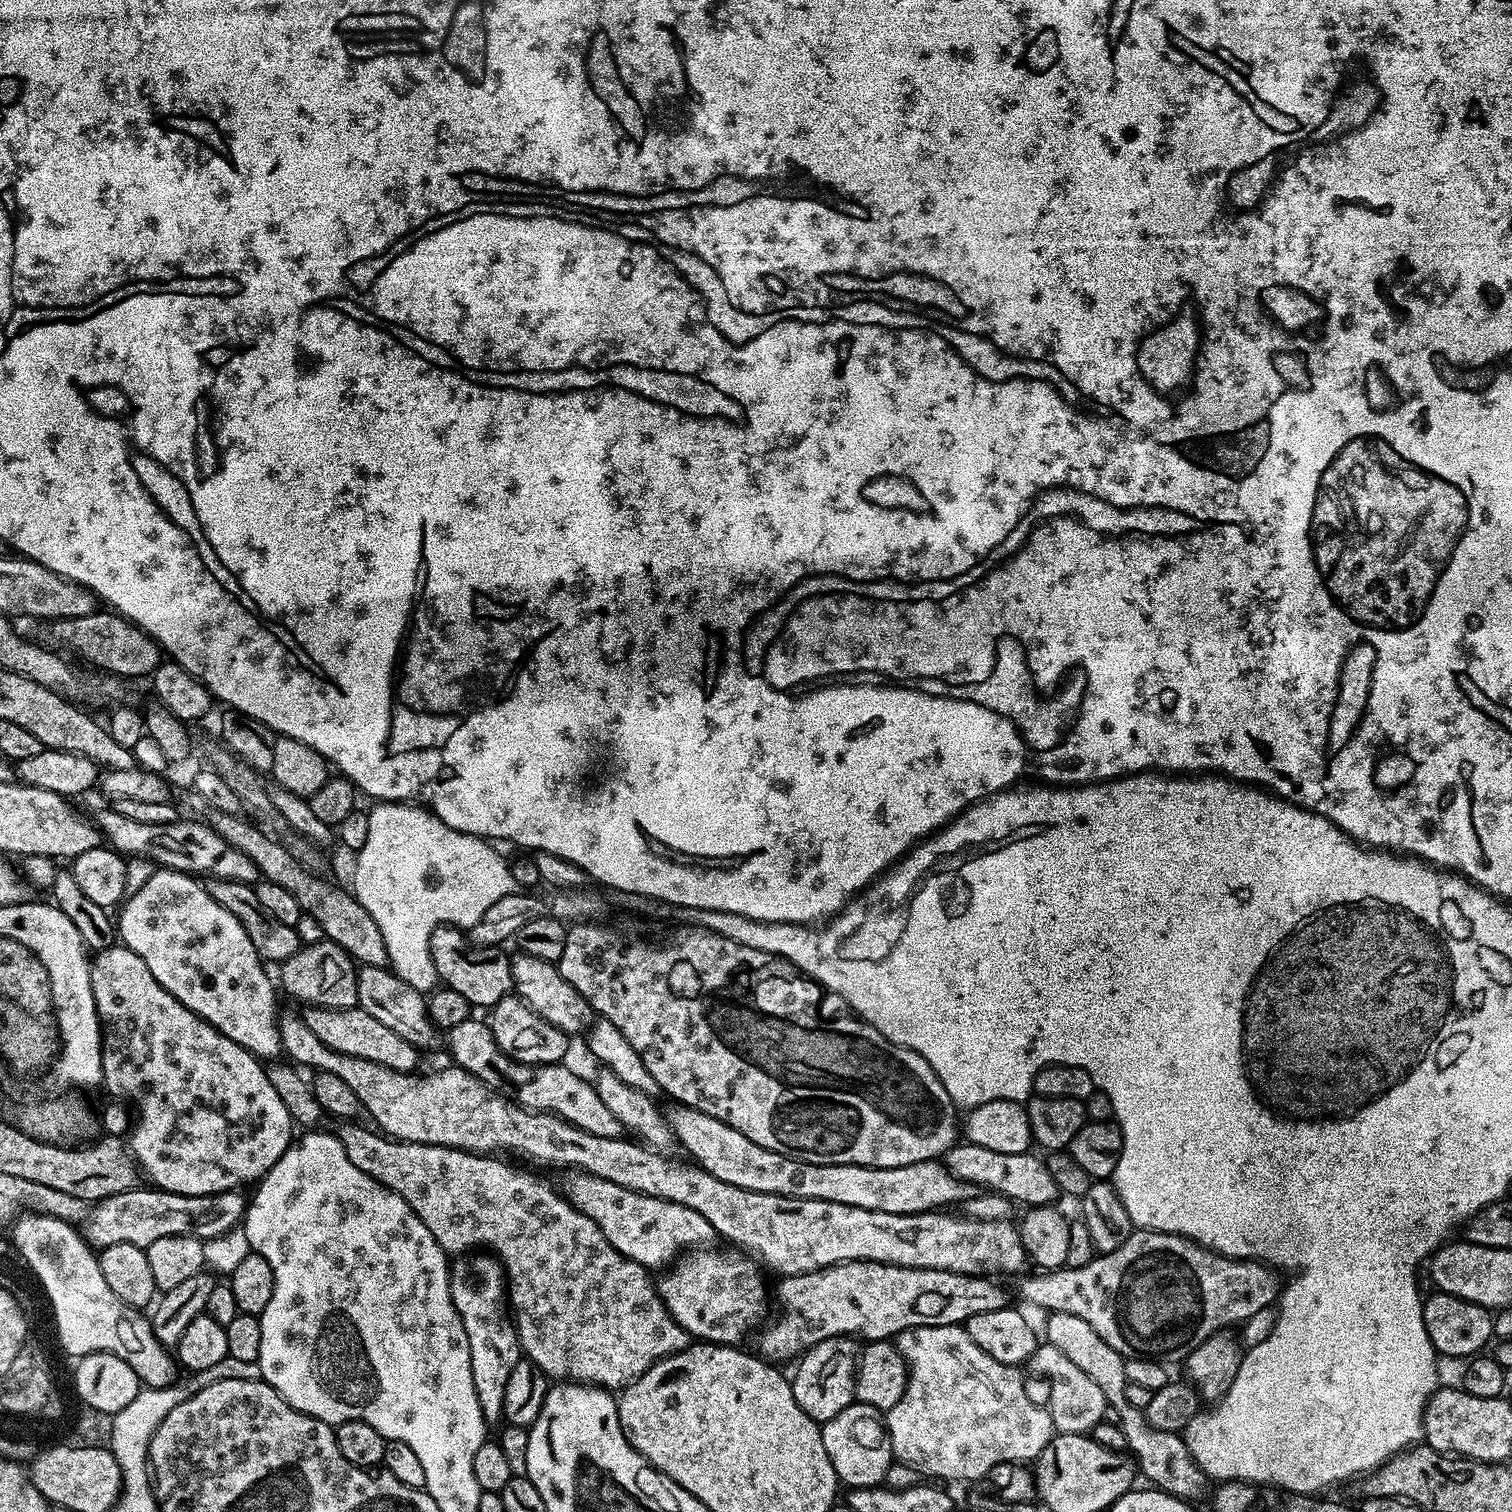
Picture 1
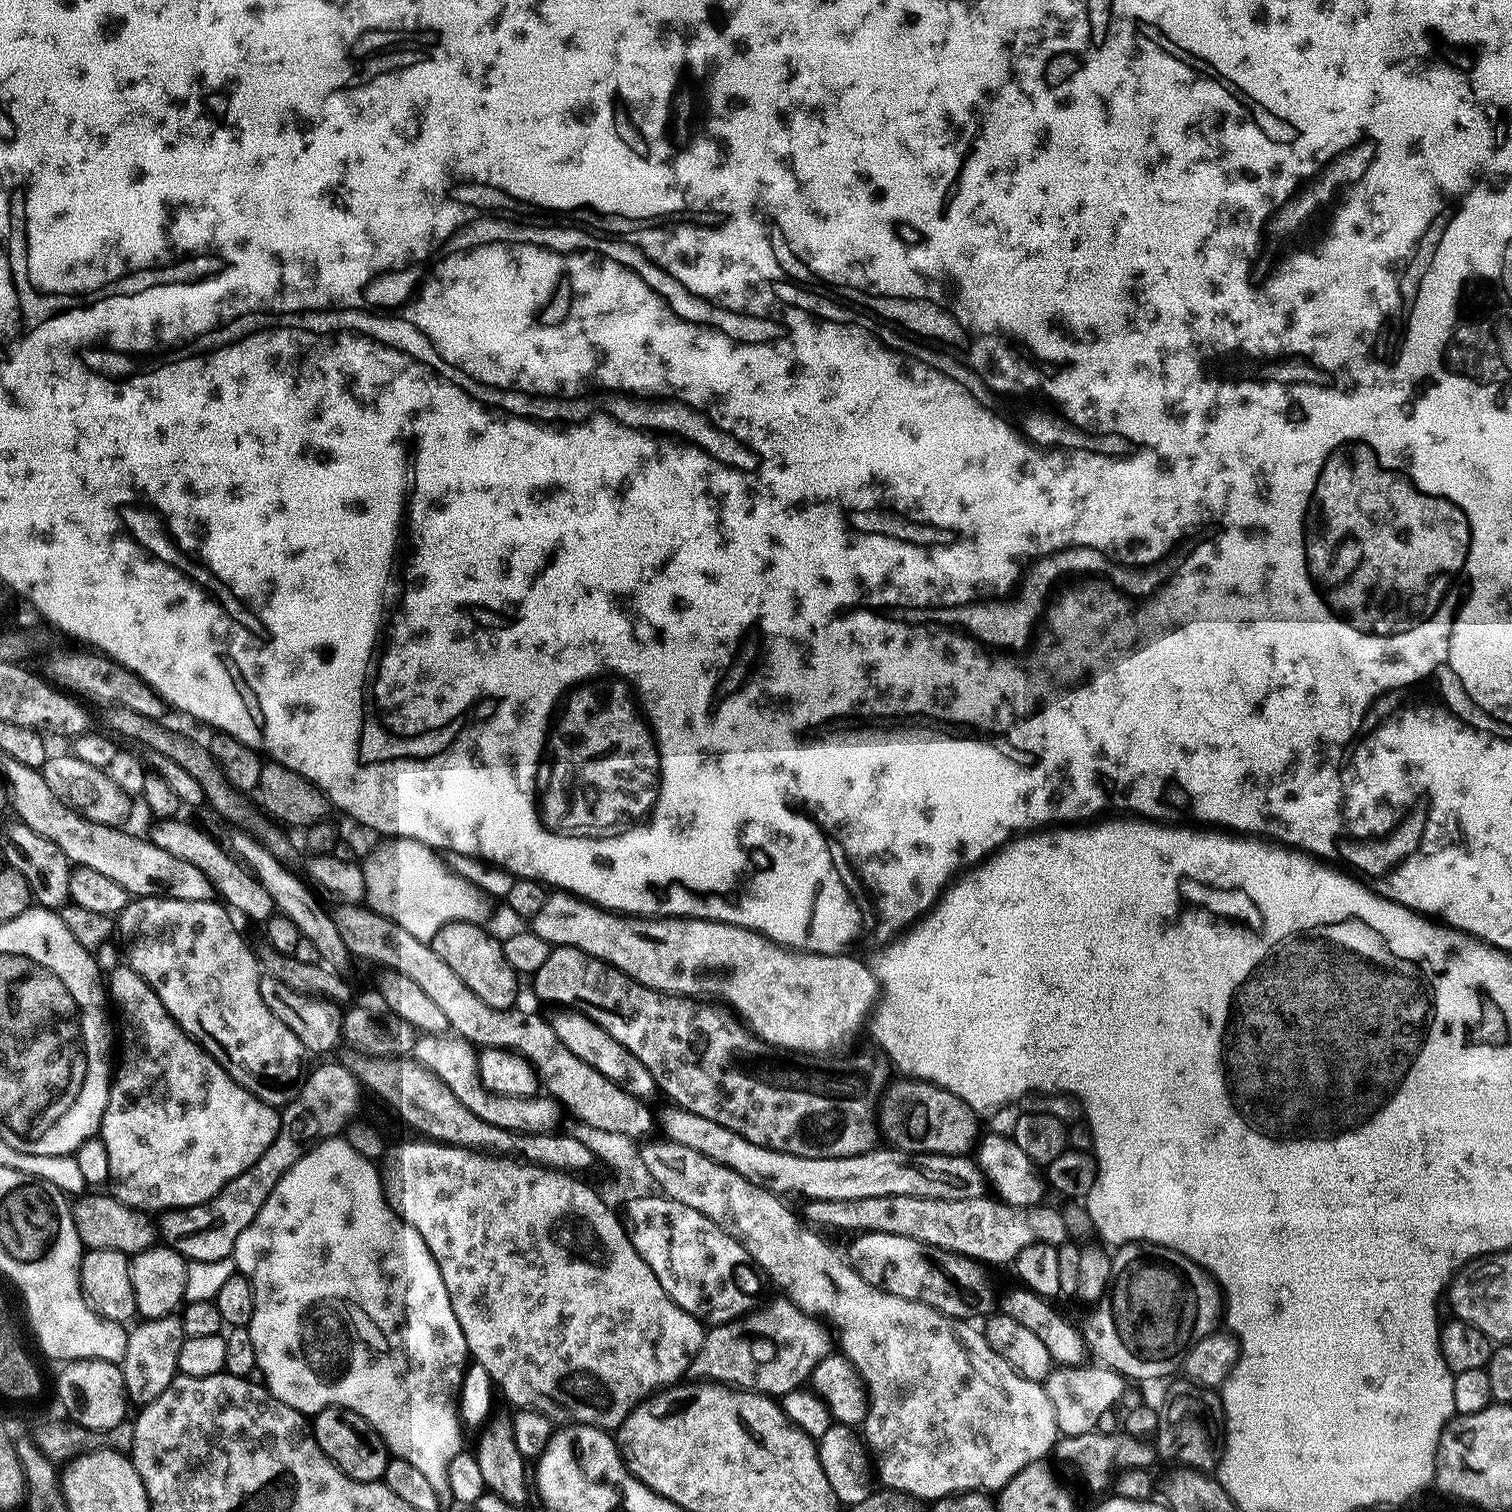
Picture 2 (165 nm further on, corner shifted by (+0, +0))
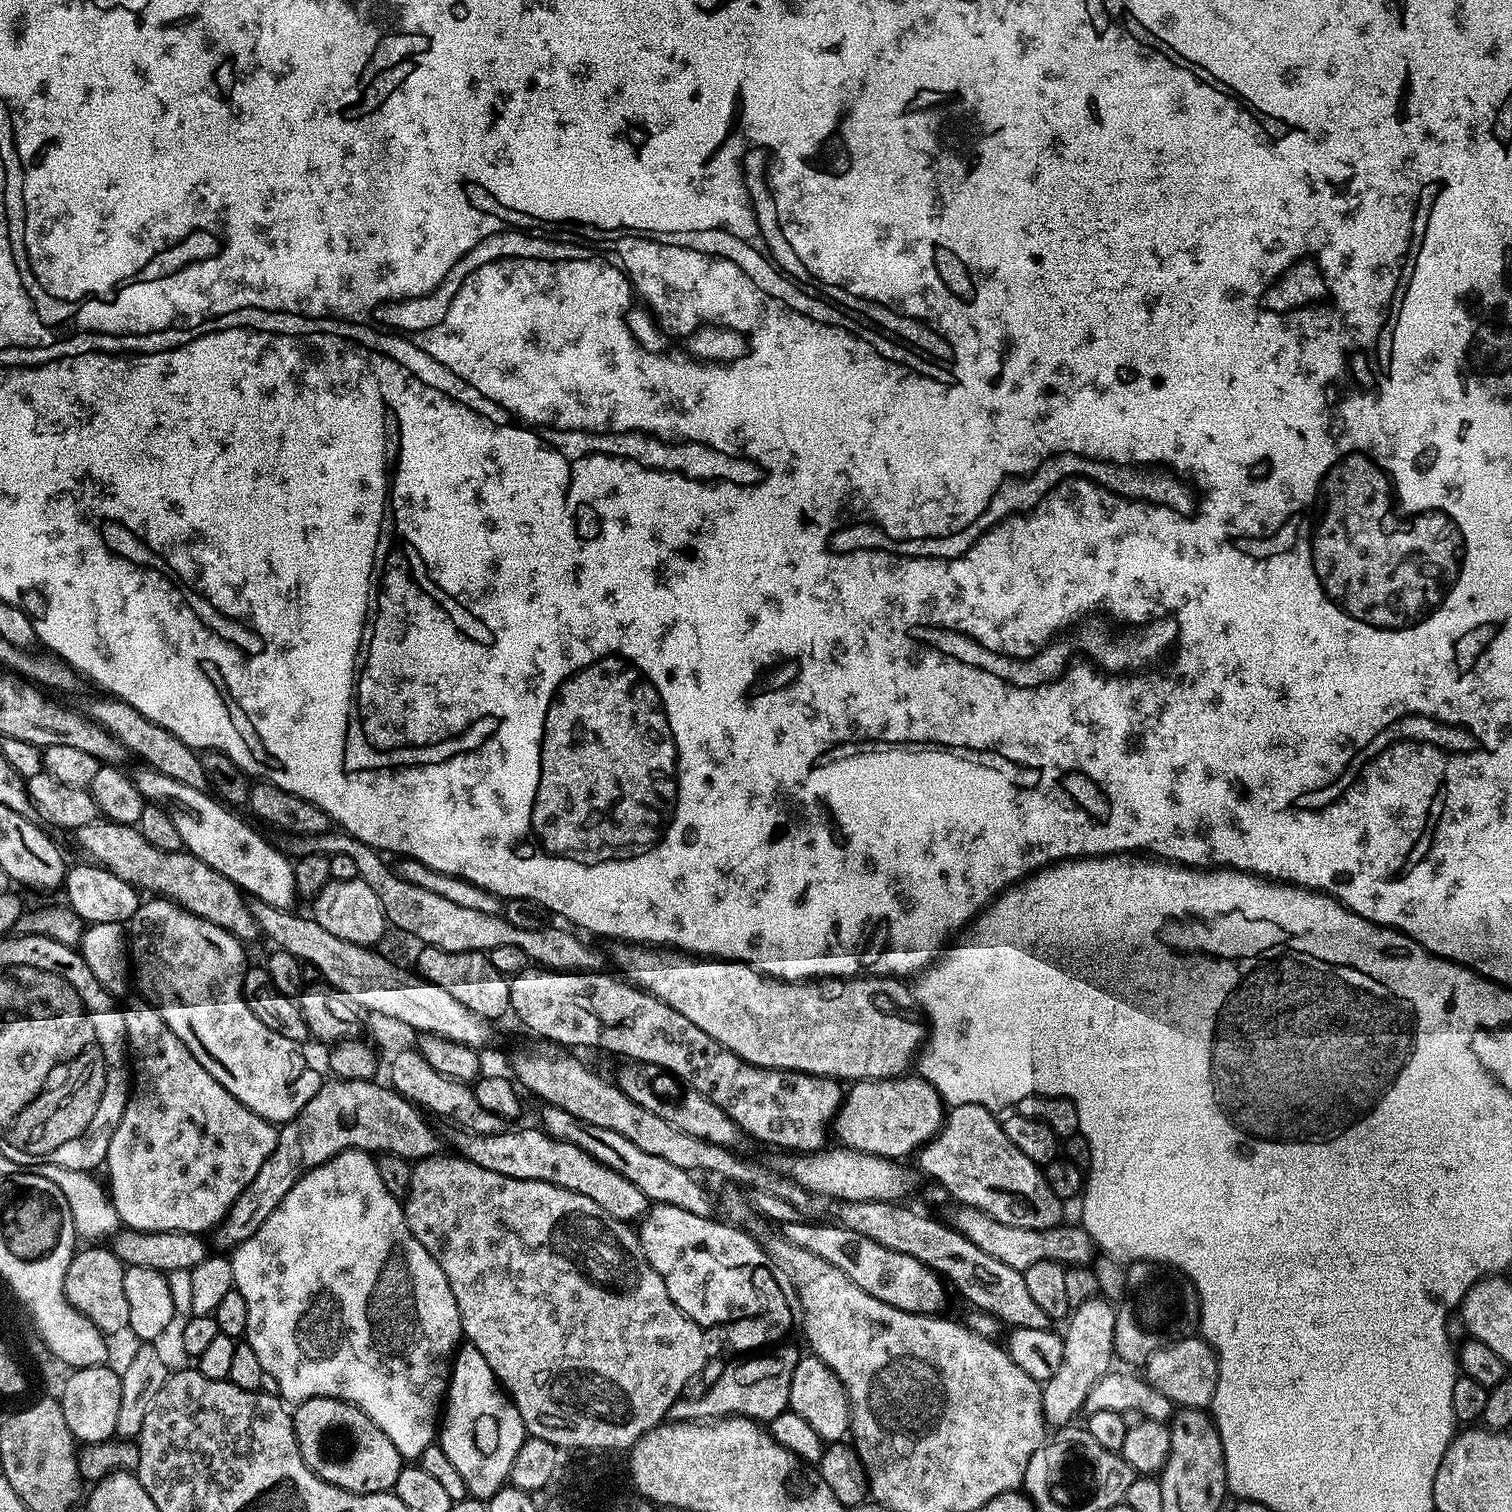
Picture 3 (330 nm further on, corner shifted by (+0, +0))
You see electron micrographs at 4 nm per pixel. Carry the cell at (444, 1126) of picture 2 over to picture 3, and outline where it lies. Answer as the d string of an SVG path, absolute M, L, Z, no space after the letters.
M524 1128L521 1132L505 1130L493 1136L473 1136L463 1130L453 1131L452 1144L463 1159L482 1166L482 1170L494 1170L494 1174L506 1174L506 1178L548 1182L598 1202L606 1214L615 1220L639 1221L647 1215L650 1201L638 1186L606 1165L590 1158L576 1146L565 1140L555 1140L547 1132L536 1128Z

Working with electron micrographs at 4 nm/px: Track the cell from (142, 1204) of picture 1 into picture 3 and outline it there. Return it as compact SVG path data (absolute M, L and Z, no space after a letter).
M332 1078L329 1081L329 1084L321 1083L318 1094L314 1094L314 1098L310 1098L310 1102L306 1102L304 1109L279 1129L276 1137L276 1149L272 1151L270 1158L266 1158L266 1162L262 1162L262 1170L258 1170L258 1174L254 1174L254 1182L250 1182L250 1186L246 1186L246 1190L242 1190L242 1194L238 1194L238 1198L230 1206L224 1219L216 1225L214 1237L216 1236L218 1247L234 1250L242 1242L246 1242L246 1238L253 1236L258 1230L258 1226L262 1226L262 1222L266 1222L266 1218L270 1218L270 1214L274 1214L278 1202L282 1202L282 1198L286 1198L286 1194L290 1194L294 1182L298 1182L307 1172L322 1166L327 1160L334 1159L338 1154L353 1150L369 1154L388 1153L409 1162L415 1162L426 1160L441 1151L440 1140L436 1137L435 1130L427 1124L429 1121L422 1115L421 1109L415 1107L412 1101L405 1100L404 1097L393 1092L391 1087L379 1088L372 1080Z

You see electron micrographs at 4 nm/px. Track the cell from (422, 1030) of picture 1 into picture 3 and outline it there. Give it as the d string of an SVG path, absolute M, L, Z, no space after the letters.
M140 766L134 773L134 781L145 802L164 809L174 824L177 840L191 856L197 856L206 862L206 866L218 870L218 874L234 882L241 893L247 894L251 899L285 910L291 909L292 903L297 903L293 861L277 845L275 848L266 837L259 836L246 821L239 820L232 813L235 811L225 807L215 795L192 782L174 782L174 778L158 774L147 766Z

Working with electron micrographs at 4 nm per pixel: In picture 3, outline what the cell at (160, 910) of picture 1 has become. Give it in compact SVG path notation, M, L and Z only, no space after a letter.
M148 898L141 903L136 913L126 921L126 948L130 953L130 972L134 977L134 988L137 988L139 995L143 997L147 1003L158 1010L158 1014L166 1022L166 1026L170 1026L170 1030L174 1034L178 1034L178 1038L190 1050L190 1054L194 1054L194 1058L203 1066L208 1073L214 1077L219 1084L228 1091L231 1096L238 1102L242 1102L254 1114L258 1114L263 1120L270 1120L277 1126L283 1126L288 1121L295 1118L300 1111L306 1106L306 1102L310 1102L310 1098L314 1098L314 1094L318 1094L321 1081L317 1080L300 1080L304 1076L304 1052L299 1043L290 1038L282 1038L282 1034L278 1034L274 1030L270 1030L267 1026L256 1017L254 1010L250 1010L250 1006L244 1000L244 974L246 971L246 963L244 964L244 948L245 945L237 940L226 930L222 930L218 926L214 926L210 922L206 922L202 918L198 918L194 914L185 911L184 908L177 907L172 901L163 898Z

